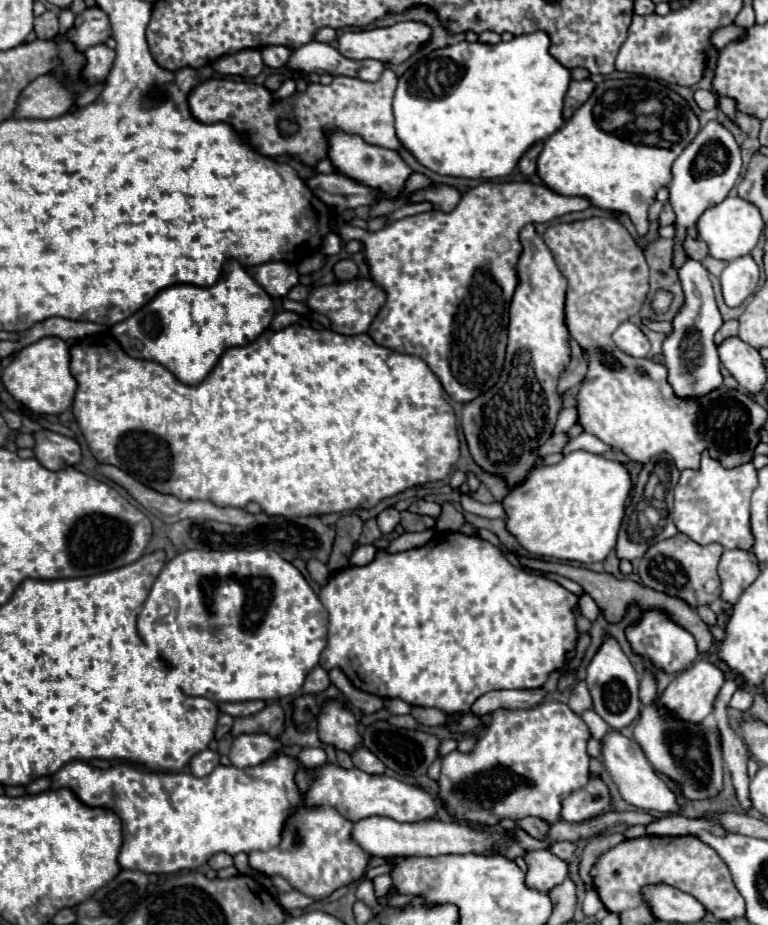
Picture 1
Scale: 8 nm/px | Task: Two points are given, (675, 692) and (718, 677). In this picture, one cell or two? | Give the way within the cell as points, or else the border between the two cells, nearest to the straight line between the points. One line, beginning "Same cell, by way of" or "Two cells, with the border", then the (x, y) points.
Same cell, by way of (684, 698)

